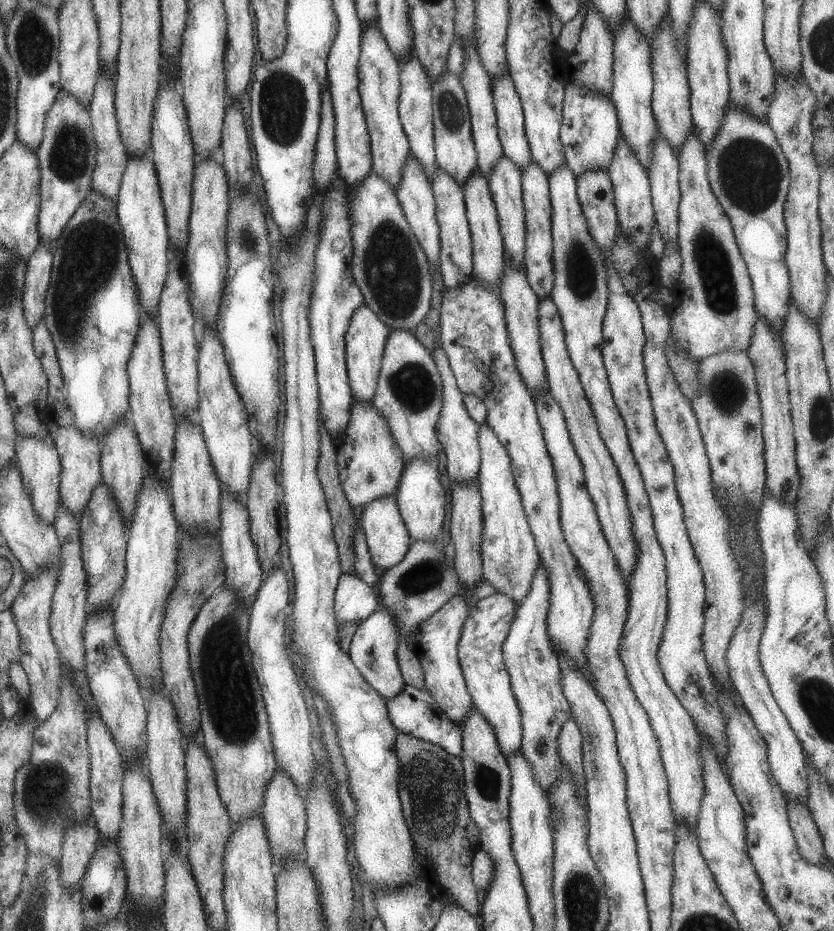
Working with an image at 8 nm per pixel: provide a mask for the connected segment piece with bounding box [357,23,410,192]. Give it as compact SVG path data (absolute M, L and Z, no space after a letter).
M377 23L362 30L361 52L357 60L357 92L361 99L363 118L369 135L370 158L373 172L391 184L393 192L401 180L401 166L410 153L407 137L398 117L398 98L400 93L399 64L395 54L381 36Z

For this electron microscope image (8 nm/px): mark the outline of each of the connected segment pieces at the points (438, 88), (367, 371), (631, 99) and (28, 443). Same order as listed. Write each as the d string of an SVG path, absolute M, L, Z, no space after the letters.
M445 71L431 86L433 148L436 165L445 170L459 186L476 167L476 150L472 138L466 95L461 83Z
M365 303L361 304L359 308L355 308L355 312L351 314L349 326L347 326L347 332L343 338L345 340L345 366L352 400L370 402L373 398L377 375L381 370L385 340L389 336L389 331L387 326L377 318L377 315Z
M627 15L621 18L619 28L613 30L612 43L613 80L611 82L613 82L613 88L609 92L609 97L615 106L621 138L629 144L629 148L635 152L635 158L647 172L649 156L651 156L651 148L653 148L651 142L653 142L655 130L657 130L651 110L653 82L649 43Z
M17 433L17 436L15 436L15 462L19 465L23 488L31 497L35 514L45 524L53 524L55 522L55 512L57 512L58 503L60 502L59 474L61 474L61 460L59 460L59 454L53 446L51 435L48 434L43 440L39 440L35 436L21 436Z

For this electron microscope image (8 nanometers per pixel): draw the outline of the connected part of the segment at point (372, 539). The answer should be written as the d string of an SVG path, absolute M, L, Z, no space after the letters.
M395 495L379 496L379 498L364 504L358 509L357 513L371 555L371 564L381 570L387 570L387 568L395 566L405 556L410 545L409 533L405 524L403 524L401 514L399 514Z

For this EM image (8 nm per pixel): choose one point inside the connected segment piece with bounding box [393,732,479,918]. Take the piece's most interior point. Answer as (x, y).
(430, 784)

